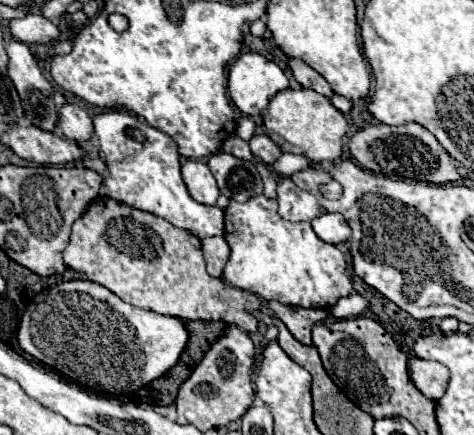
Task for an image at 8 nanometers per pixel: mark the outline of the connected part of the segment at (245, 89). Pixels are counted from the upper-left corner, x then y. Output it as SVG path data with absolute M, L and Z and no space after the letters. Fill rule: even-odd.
M246 52L246 54L240 54L230 70L228 70L228 92L230 92L230 98L232 102L238 106L238 110L246 116L256 116L260 114L262 110L268 108L268 102L270 98L288 88L288 78L286 74L282 72L282 68L278 64L274 64L270 58L266 58L264 54L258 54L258 52Z

